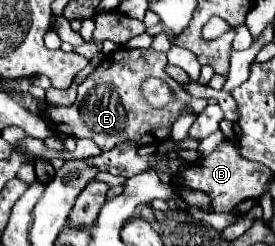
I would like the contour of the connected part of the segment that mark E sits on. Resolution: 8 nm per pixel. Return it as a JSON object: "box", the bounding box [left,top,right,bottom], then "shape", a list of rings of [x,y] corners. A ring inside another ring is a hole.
{"box":[39,49,207,151],"shape":[[[117,49],[115,62],[103,59],[99,67],[79,85],[77,99],[73,105],[51,105],[45,99],[41,99],[39,101],[41,117],[59,135],[89,137],[103,151],[113,149],[117,143],[123,141],[135,141],[137,145],[161,143],[169,139],[171,125],[177,119],[183,105],[191,105],[195,113],[199,113],[207,105],[207,99],[195,99],[189,93],[185,93],[185,89],[165,73],[165,65],[167,65],[165,53],[157,53],[155,49]],[[151,77],[165,79],[175,97],[169,105],[161,109],[147,105],[141,91],[143,83]]]}

